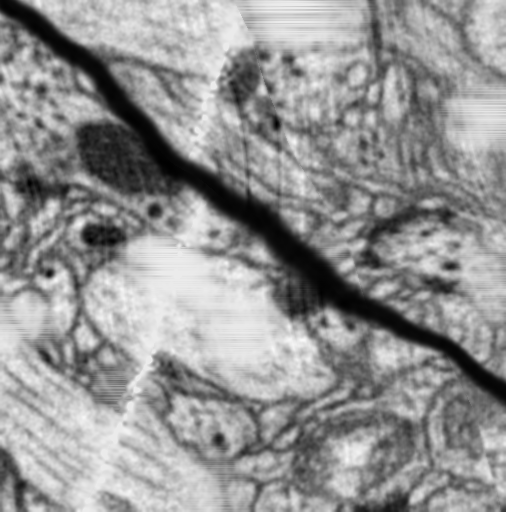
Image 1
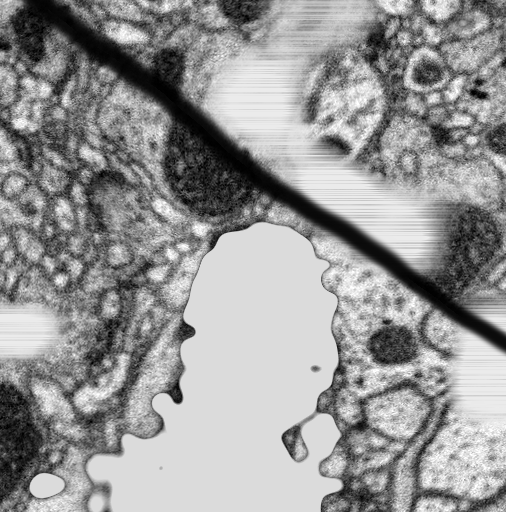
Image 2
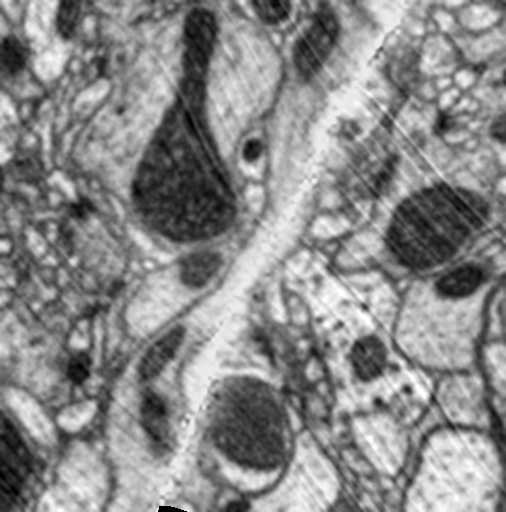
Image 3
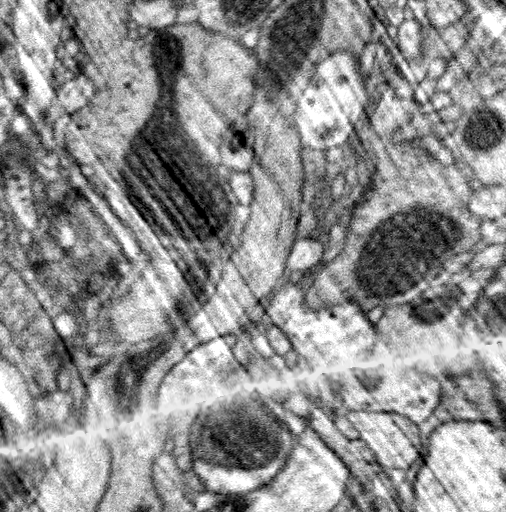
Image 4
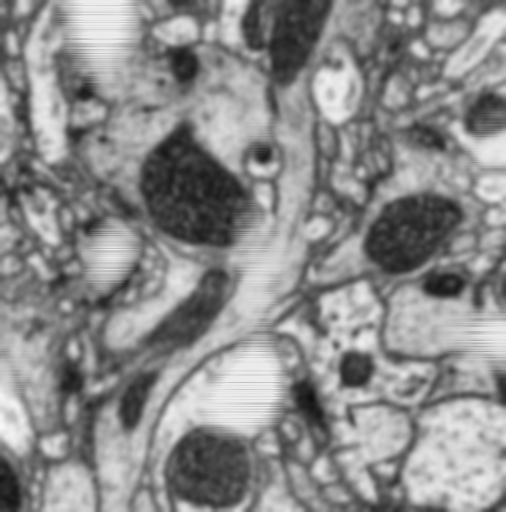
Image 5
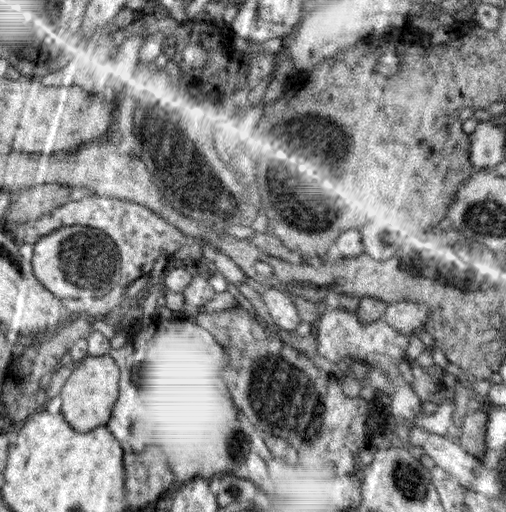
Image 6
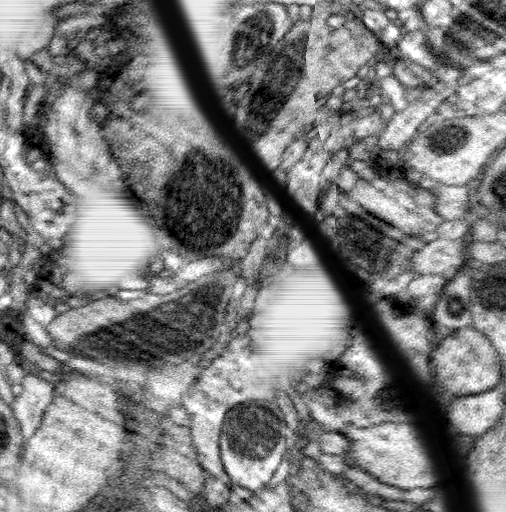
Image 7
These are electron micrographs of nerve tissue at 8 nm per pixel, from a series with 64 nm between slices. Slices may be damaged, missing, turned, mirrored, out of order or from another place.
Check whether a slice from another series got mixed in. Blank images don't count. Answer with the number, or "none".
1

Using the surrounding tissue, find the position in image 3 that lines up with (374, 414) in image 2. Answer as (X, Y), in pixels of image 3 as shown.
(366, 437)

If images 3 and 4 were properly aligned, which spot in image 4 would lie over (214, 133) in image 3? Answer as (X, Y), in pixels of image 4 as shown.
(198, 135)

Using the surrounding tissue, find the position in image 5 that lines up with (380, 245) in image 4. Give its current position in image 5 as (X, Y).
(398, 222)

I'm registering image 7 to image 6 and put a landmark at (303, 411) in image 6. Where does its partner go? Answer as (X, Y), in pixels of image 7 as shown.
(368, 228)

